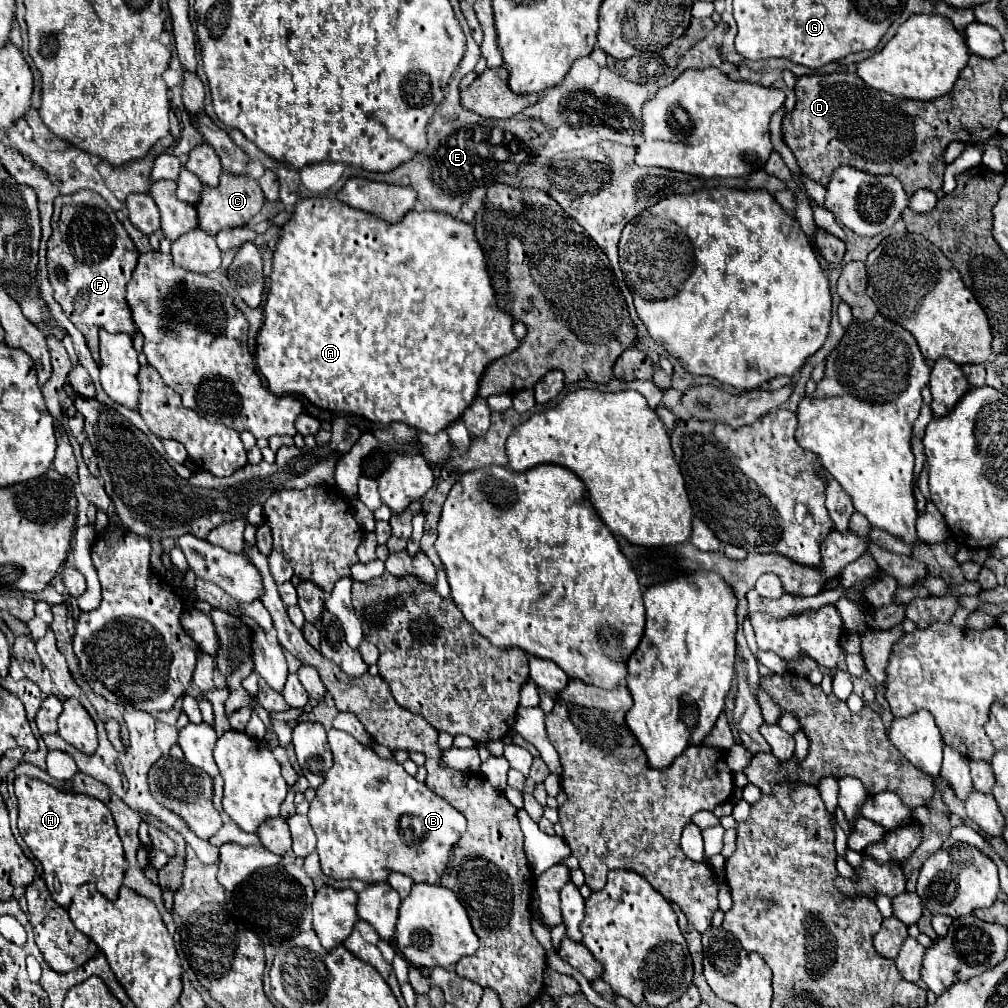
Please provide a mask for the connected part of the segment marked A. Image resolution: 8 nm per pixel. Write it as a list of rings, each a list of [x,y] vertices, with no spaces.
[[[312,196],[312,198],[302,198],[296,202],[294,206],[294,212],[290,216],[290,220],[280,228],[280,238],[278,238],[278,244],[276,244],[276,250],[274,250],[274,258],[272,258],[272,274],[270,274],[270,292],[266,296],[266,304],[264,304],[264,322],[262,322],[262,328],[258,332],[258,340],[256,340],[256,368],[262,372],[262,376],[266,378],[268,382],[268,388],[270,392],[282,396],[282,394],[302,394],[306,396],[312,404],[316,404],[318,408],[324,408],[324,410],[330,410],[330,412],[344,412],[344,414],[354,414],[354,416],[362,416],[374,424],[382,424],[382,426],[388,426],[392,422],[404,422],[408,424],[410,428],[416,428],[420,432],[428,432],[428,434],[434,434],[434,432],[440,432],[444,428],[448,428],[454,420],[460,420],[464,410],[472,404],[472,400],[476,398],[478,394],[478,382],[484,374],[484,370],[488,368],[488,364],[496,358],[502,358],[504,354],[510,354],[514,352],[520,342],[516,340],[514,332],[512,332],[512,326],[514,326],[514,320],[502,312],[496,304],[496,298],[494,298],[494,286],[492,286],[492,280],[490,280],[490,274],[488,274],[488,268],[486,268],[486,258],[484,258],[484,252],[474,236],[474,228],[468,224],[468,222],[462,222],[462,220],[456,220],[454,216],[446,214],[446,212],[430,212],[430,210],[424,210],[424,212],[406,212],[404,218],[400,218],[398,222],[394,224],[388,224],[372,214],[366,214],[362,210],[356,210],[352,206],[346,206],[342,204],[340,200],[330,200],[326,196]]]

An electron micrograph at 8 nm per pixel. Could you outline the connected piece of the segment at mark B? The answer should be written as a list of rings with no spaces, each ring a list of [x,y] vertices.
[[[330,728],[328,744],[334,756],[334,766],[326,772],[326,778],[318,786],[318,794],[308,810],[310,824],[318,838],[316,852],[320,856],[322,872],[334,880],[356,878],[368,884],[386,880],[390,872],[402,872],[414,882],[438,884],[452,844],[458,842],[462,832],[466,832],[464,816],[446,800],[436,796],[426,784],[410,776],[402,764],[380,758],[372,748],[358,744],[350,734]]]

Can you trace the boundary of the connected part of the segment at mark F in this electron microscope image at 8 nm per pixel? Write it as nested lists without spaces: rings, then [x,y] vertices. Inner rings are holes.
[[[90,190],[58,196],[54,200],[52,228],[54,234],[48,240],[48,274],[54,298],[74,326],[90,340],[88,348],[98,360],[98,328],[134,336],[134,322],[124,296],[138,262],[138,250],[116,218],[116,212],[102,196]]]

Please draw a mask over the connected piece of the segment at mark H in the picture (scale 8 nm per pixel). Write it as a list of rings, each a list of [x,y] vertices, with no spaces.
[[[18,776],[14,790],[18,798],[20,836],[40,860],[54,902],[68,908],[76,888],[86,882],[96,884],[98,892],[108,900],[116,900],[124,880],[124,850],[112,812],[106,804],[84,794],[60,792],[42,780],[32,780],[30,776]]]

